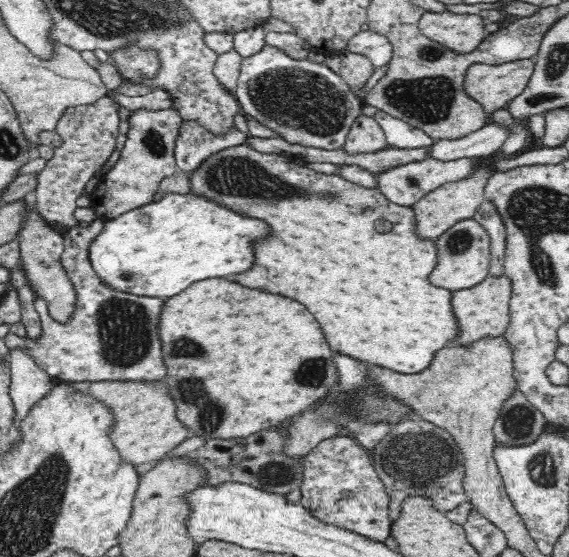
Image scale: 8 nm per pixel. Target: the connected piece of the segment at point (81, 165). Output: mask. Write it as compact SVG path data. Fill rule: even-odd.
M112 94L102 96L98 102L88 106L68 108L58 120L55 131L63 142L55 148L52 158L47 160L45 168L36 176L37 186L33 194L37 210L52 225L58 224L65 229L79 224L74 217L76 200L86 194L86 184L114 151L120 120L117 106L111 98Z

